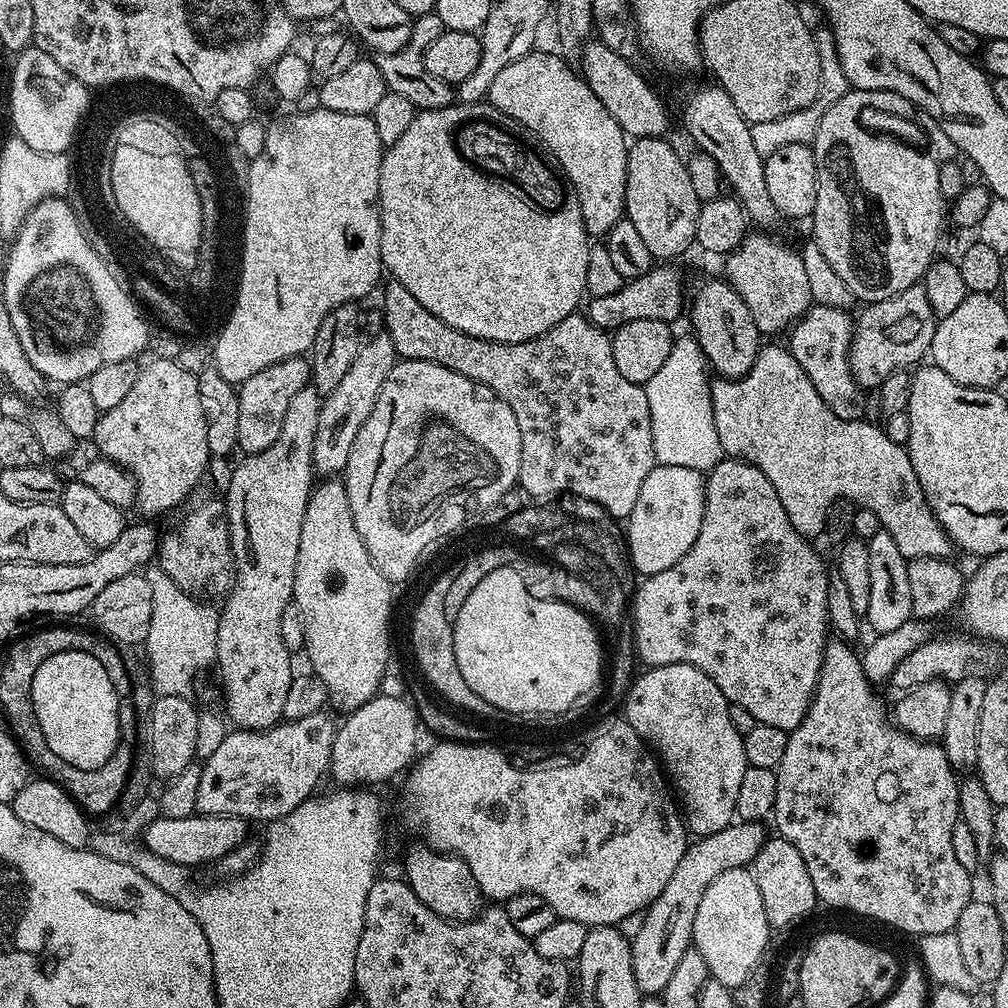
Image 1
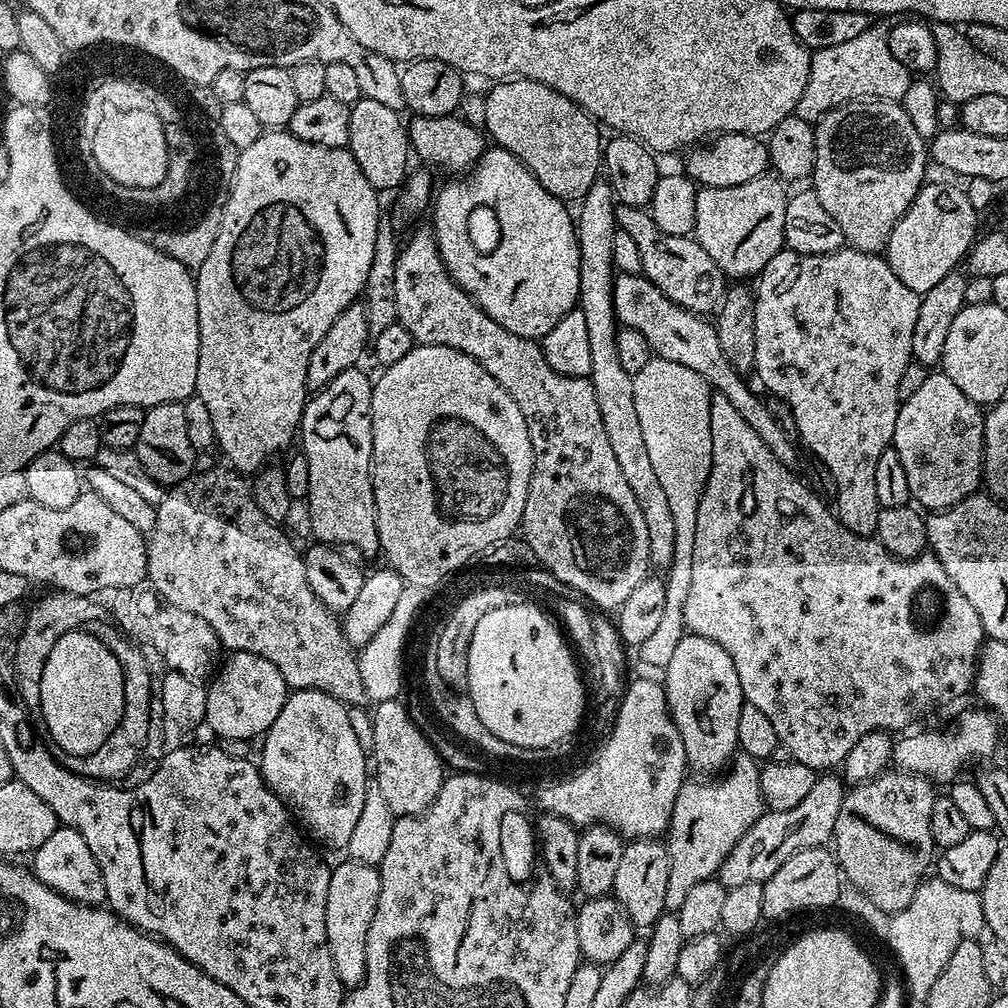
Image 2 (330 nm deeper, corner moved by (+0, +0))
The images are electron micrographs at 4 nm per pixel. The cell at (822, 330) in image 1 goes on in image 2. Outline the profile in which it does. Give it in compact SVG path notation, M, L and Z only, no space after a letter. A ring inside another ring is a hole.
M847 246L830 254L802 254L791 250L782 250L766 262L766 266L754 284L756 305L754 306L754 376L757 376L774 395L788 403L792 411L792 420L804 439L804 444L817 457L819 463L825 464L832 475L831 483L836 484L836 504L834 511L842 526L856 536L872 536L878 526L880 503L878 493L874 490L874 466L878 466L878 458L890 447L894 434L894 422L898 418L898 410L902 401L898 396L898 382L905 373L906 366L913 361L912 343L914 342L914 322L918 322L918 306L920 296L894 270L890 270L887 259L874 252L860 252Z

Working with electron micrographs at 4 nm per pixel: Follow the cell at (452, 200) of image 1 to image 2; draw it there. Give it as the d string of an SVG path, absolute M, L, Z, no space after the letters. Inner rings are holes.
M499 146L485 147L470 171L459 178L452 178L444 192L435 193L434 200L430 208L430 231L436 237L440 257L450 278L454 278L456 285L479 308L486 310L498 326L506 326L510 334L539 341L550 334L554 326L558 326L560 319L571 308L577 307L580 298L580 247L573 213L568 213L569 205L550 194L550 190L546 190L546 186L542 186L542 182L538 182L538 178L510 150ZM480 207L492 208L500 223L500 237L493 248L479 244L468 233L472 211Z

